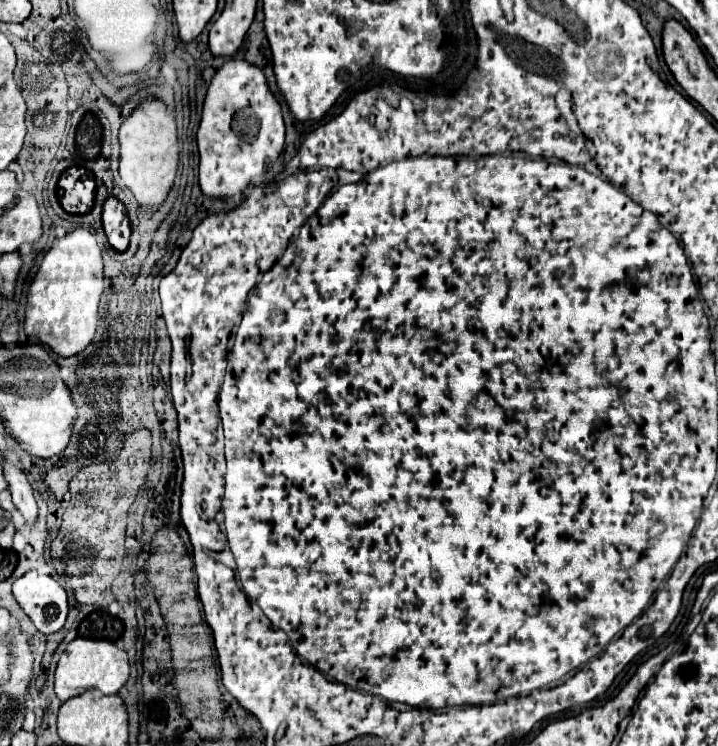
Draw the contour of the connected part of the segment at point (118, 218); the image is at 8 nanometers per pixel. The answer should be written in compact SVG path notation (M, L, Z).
M116 197L106 199L104 213L102 213L102 225L104 225L110 245L120 253L126 251L130 243L130 221L128 221L124 203L120 203Z

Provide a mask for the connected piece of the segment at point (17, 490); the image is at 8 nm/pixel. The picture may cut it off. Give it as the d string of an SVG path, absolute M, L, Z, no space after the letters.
M6 461L4 463L4 477L10 485L8 489L12 493L12 501L14 501L16 509L22 513L22 517L28 525L34 525L36 517L38 517L38 505L36 505L36 499L32 495L32 485L28 483L26 475Z

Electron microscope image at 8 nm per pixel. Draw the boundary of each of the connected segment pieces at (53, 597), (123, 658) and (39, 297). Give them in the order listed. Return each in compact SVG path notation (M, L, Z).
M28 571L24 577L14 581L12 591L40 633L50 635L64 627L68 595L58 581L48 575L40 575L38 571Z
M78 637L72 643L68 643L66 651L60 655L58 667L56 667L56 695L60 701L68 701L70 697L76 697L88 689L98 689L104 695L118 693L124 683L130 677L130 665L128 665L128 653L112 641L104 639L88 639Z
M76 229L62 239L56 239L52 249L42 259L36 279L28 291L24 331L48 345L60 357L72 357L82 353L98 323L98 303L104 293L104 271L102 251L88 229Z

